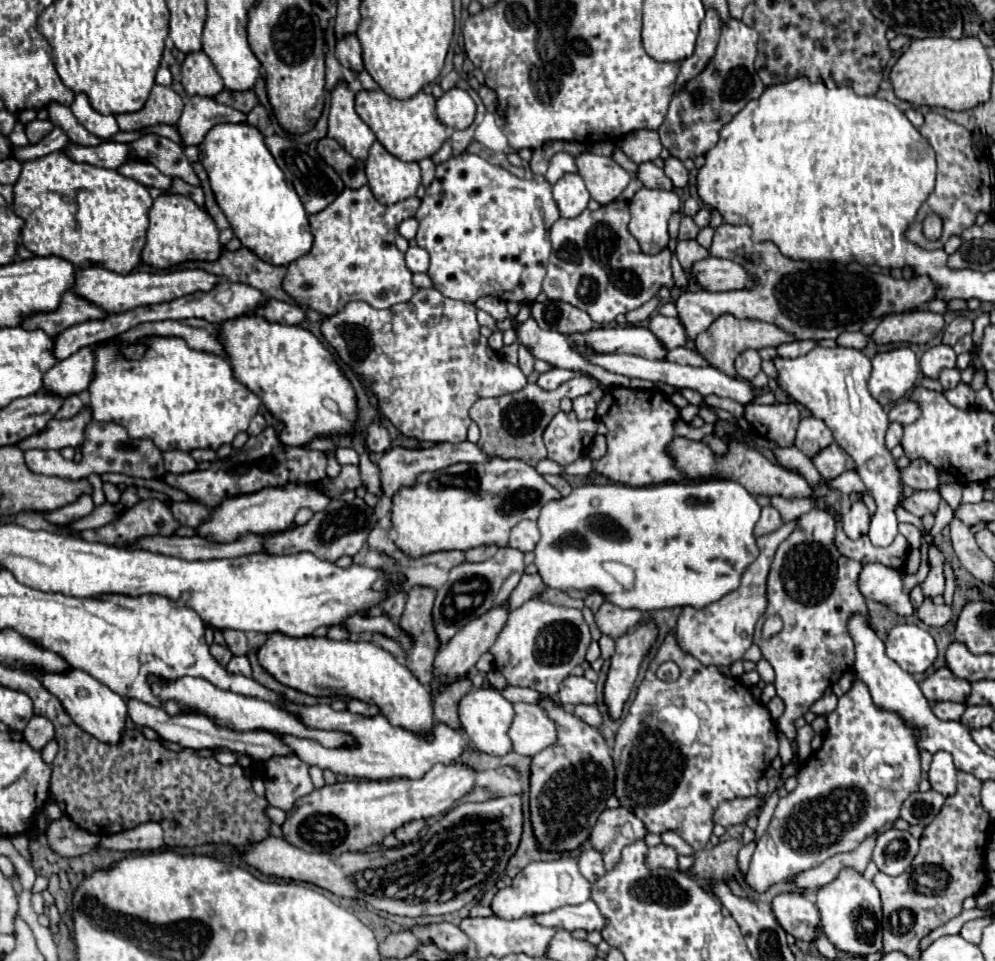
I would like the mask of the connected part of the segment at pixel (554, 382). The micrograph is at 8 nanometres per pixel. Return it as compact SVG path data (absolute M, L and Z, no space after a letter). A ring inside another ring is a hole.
M552 367L550 371L540 373L540 377L538 377L538 381L536 381L536 383L538 383L540 387L544 387L546 391L550 391L550 389L556 389L558 385L566 383L568 379L574 379L574 377L590 377L590 379L592 379L592 375L590 375L590 373L586 373L586 371L572 371L572 369Z

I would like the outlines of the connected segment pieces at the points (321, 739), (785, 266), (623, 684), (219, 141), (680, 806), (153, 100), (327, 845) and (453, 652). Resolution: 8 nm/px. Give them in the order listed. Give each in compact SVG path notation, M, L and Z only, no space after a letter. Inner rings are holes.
M184 677L172 683L160 683L160 679L152 679L152 691L156 691L156 695L160 695L160 699L176 699L182 705L192 707L196 713L202 713L210 719L214 719L216 723L232 729L232 731L272 731L272 733L288 733L288 735L296 735L296 737L310 737L318 743L322 743L324 747L340 747L340 745L354 745L354 739L348 733L340 733L340 731L320 731L320 729L308 729L304 727L292 713L268 703L268 701L260 701L260 699L252 699L252 697L244 697L232 691L224 691L214 687L212 683L198 679L198 677Z
M722 223L714 231L714 241L710 247L710 255L720 259L730 259L746 267L746 273L752 279L752 287L738 291L686 291L676 299L678 319L684 319L684 327L688 327L688 337L694 339L698 333L706 331L720 315L734 315L736 319L756 319L770 325L776 325L784 333L792 335L796 341L802 339L836 339L844 331L860 331L860 327L872 319L878 319L888 313L906 313L920 309L938 297L940 287L928 275L916 275L910 279L894 279L892 275L870 273L866 267L858 263L832 263L832 261L794 261L780 253L780 249L772 241L756 243L752 241L752 229L748 225L728 225Z
M654 623L634 627L616 639L616 651L610 659L610 669L604 683L604 703L610 719L620 719L622 707L634 687L638 667L656 639Z
M248 123L216 125L208 131L198 149L216 203L246 249L262 261L282 267L288 267L292 261L310 253L314 237L310 233L308 213L264 145L264 135L256 127Z
M670 631L650 661L646 675L638 685L636 699L632 701L630 711L616 735L612 753L616 769L616 797L622 807L634 811L634 815L646 825L650 833L662 835L664 831L676 831L698 851L710 841L713 834L712 811L718 807L718 803L736 797L754 797L758 779L764 775L766 767L770 767L776 755L778 737L768 709L754 699L750 689L740 679L726 677L718 667L702 665L690 653L682 651L678 635ZM666 661L674 661L680 667L680 677L676 681L662 681L656 677L656 669ZM668 705L686 707L700 719L698 737L690 745L684 745L676 739L676 727L672 723L660 719L658 711Z
M154 85L146 105L136 113L116 115L120 131L142 131L144 127L152 127L158 123L176 125L182 115L182 97L164 85Z
M438 763L434 765L422 779L394 779L394 781L344 781L334 785L324 785L320 789L314 789L312 795L306 795L304 799L298 799L294 809L286 813L286 823L282 825L284 839L288 843L308 851L308 853L326 853L326 855L340 855L344 851L362 851L370 845L378 845L382 837L396 831L396 827L414 821L414 819L426 819L446 813L454 807L456 801L460 801L464 795L468 795L474 789L474 781L478 777L478 771L468 763Z
M508 601L498 605L498 607L492 607L490 611L486 611L484 615L472 619L470 623L466 623L436 655L436 667L434 667L434 673L446 681L446 679L456 679L456 677L462 677L466 675L478 661L480 655L484 655L492 643L496 641L496 637L500 635L500 631L506 627L506 621L508 621L508 615L510 615L510 609L508 609Z

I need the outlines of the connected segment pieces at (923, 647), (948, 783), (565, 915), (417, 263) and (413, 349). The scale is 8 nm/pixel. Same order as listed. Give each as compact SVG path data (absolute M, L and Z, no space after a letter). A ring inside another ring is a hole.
M894 625L886 637L886 655L908 673L924 673L936 659L932 635L916 625Z
M944 751L934 753L934 759L932 759L928 775L930 775L928 779L930 779L930 785L932 785L934 791L940 791L946 797L956 793L958 769L952 763L952 755L948 755Z
M588 899L582 905L560 907L550 913L534 915L534 921L542 927L554 927L554 929L564 929L564 931L574 931L574 929L600 931L604 927L604 919L592 899Z
M410 247L406 251L406 265L412 273L426 273L430 267L430 255L422 247Z
M418 289L412 301L388 309L374 309L364 301L352 301L336 315L326 317L320 331L340 359L370 383L380 401L382 415L406 437L434 443L462 443L466 441L466 431L472 423L468 411L478 399L514 393L528 383L518 367L510 365L498 351L490 349L486 337L482 337L478 329L474 305L448 299L436 289Z

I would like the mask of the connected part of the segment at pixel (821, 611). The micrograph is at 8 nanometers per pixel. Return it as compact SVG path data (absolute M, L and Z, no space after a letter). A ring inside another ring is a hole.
M812 509L806 515L802 515L798 519L798 527L796 531L778 547L776 557L772 561L770 573L768 573L768 583L766 583L766 611L762 615L762 619L756 623L756 631L754 631L754 643L760 647L762 657L774 667L776 671L776 679L774 679L774 687L778 697L784 701L786 709L782 713L782 717L776 719L778 723L778 731L782 735L786 735L788 741L796 739L796 727L794 721L798 717L802 717L808 707L818 701L824 691L828 687L832 687L834 683L838 683L838 679L848 673L854 667L854 643L846 633L846 619L848 615L860 611L864 615L868 615L866 603L862 593L858 591L858 577L862 571L862 563L844 557L834 545L836 539L836 517L828 511L822 509ZM770 615L780 615L784 621L784 629L770 637L768 641L760 639L760 629L766 617ZM796 649L802 649L802 657L796 657Z

